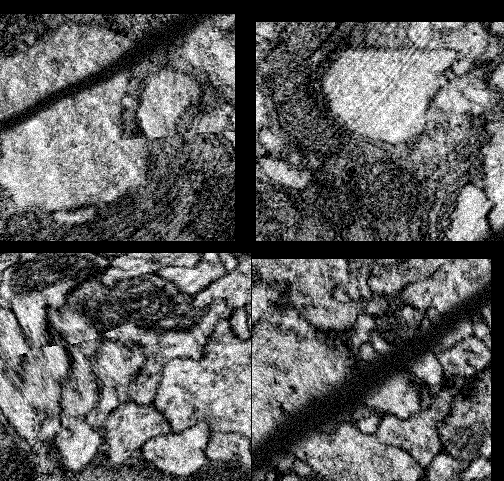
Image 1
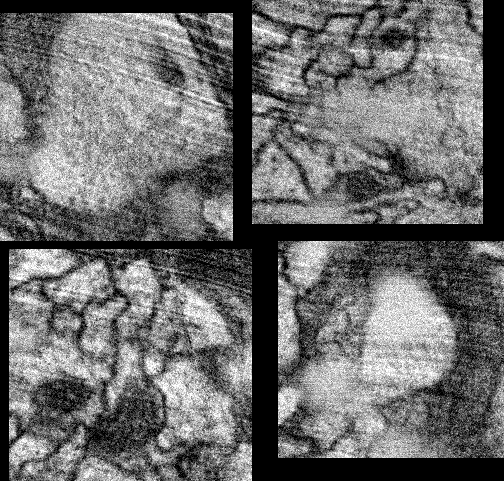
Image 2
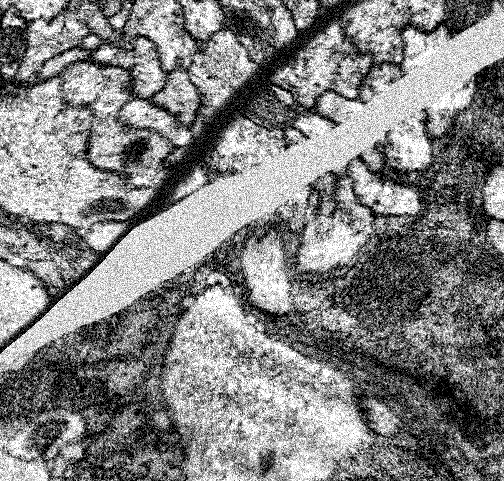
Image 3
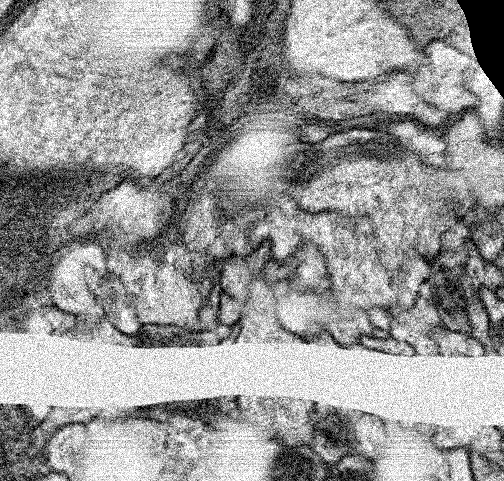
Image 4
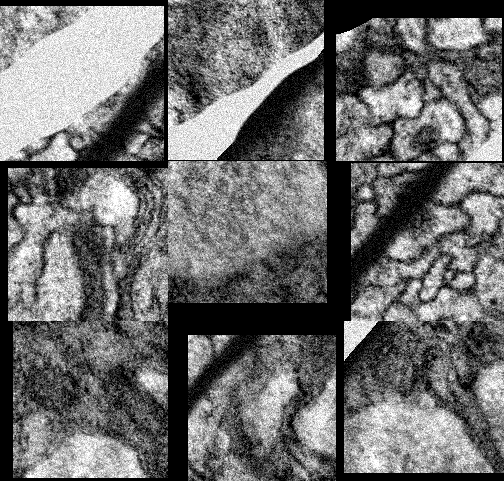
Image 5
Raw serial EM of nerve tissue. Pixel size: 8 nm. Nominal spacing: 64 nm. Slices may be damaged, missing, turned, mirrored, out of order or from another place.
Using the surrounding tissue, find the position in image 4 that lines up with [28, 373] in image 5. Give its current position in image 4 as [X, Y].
[255, 102]

